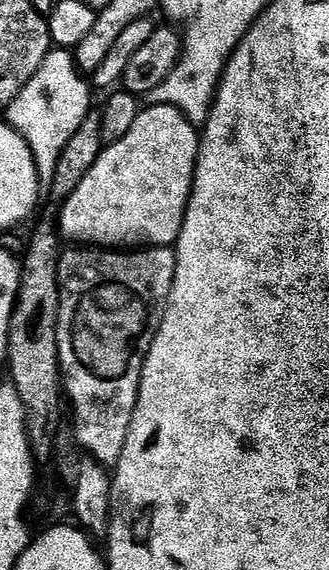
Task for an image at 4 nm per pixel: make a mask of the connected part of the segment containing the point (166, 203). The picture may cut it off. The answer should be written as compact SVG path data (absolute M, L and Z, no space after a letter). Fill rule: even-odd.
M166 104L145 106L138 111L131 130L123 134L123 138L112 141L108 145L106 152L102 151L98 155L96 162L91 166L89 173L79 182L79 186L69 196L68 203L71 204L89 204L85 212L89 216L106 216L113 225L104 224L101 220L89 220L82 226L81 232L89 241L97 246L169 246L181 235L181 225L185 223L185 209L189 207L189 198L193 191L193 177L197 170L197 146L199 143L199 132L194 125L189 123L187 117L182 115L177 108L171 108Z

